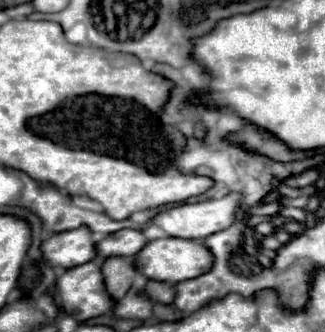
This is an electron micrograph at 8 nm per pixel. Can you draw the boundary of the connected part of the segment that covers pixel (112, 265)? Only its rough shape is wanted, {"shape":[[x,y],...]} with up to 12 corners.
{"shape":[[122,257],[102,265],[106,293],[120,301],[136,267]]}

